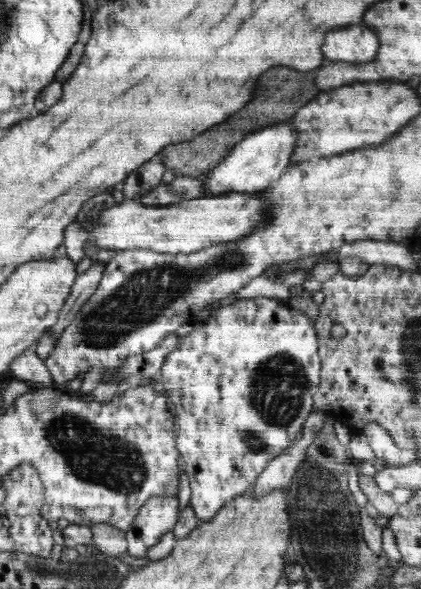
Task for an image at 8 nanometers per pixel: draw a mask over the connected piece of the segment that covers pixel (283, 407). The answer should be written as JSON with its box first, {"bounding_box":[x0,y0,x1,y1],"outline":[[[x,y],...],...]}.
{"bounding_box":[159,297,321,522],"outline":[[[266,297],[242,299],[222,306],[202,327],[186,334],[179,342],[178,348],[174,352],[170,352],[168,358],[164,359],[159,387],[172,399],[175,406],[176,446],[182,460],[186,462],[185,470],[192,489],[189,504],[199,522],[208,522],[228,500],[232,500],[238,495],[244,495],[250,488],[254,488],[255,481],[268,463],[280,455],[297,438],[304,421],[312,412],[313,396],[317,393],[321,381],[319,343],[318,337],[316,337],[315,323],[310,321],[302,311],[292,308],[285,301]]]}

